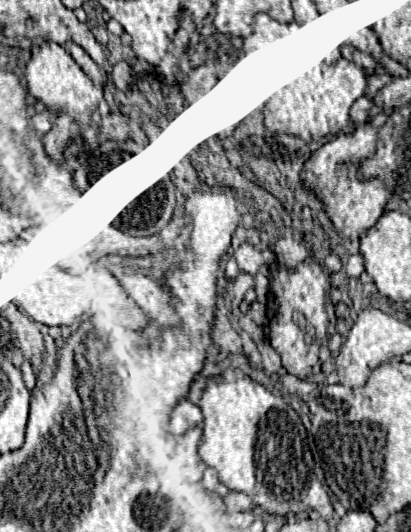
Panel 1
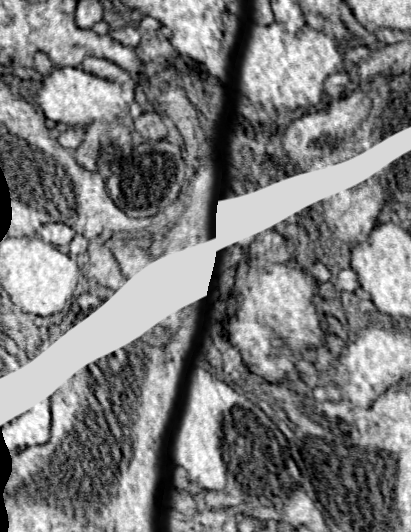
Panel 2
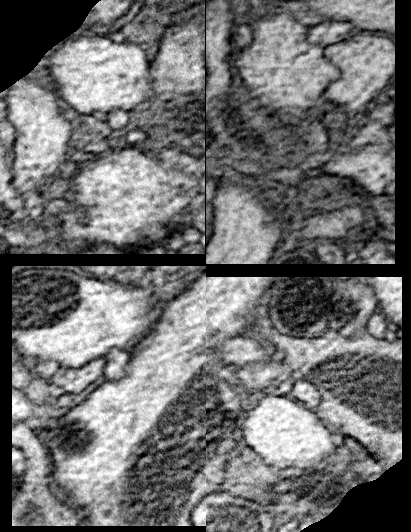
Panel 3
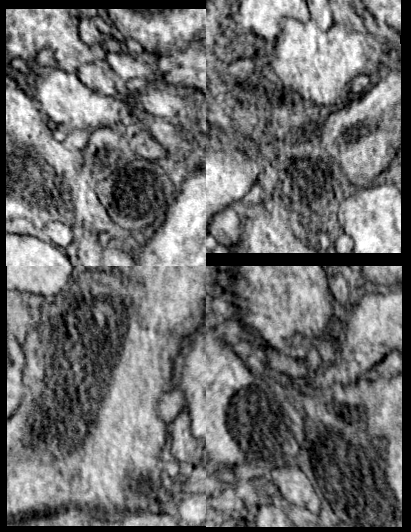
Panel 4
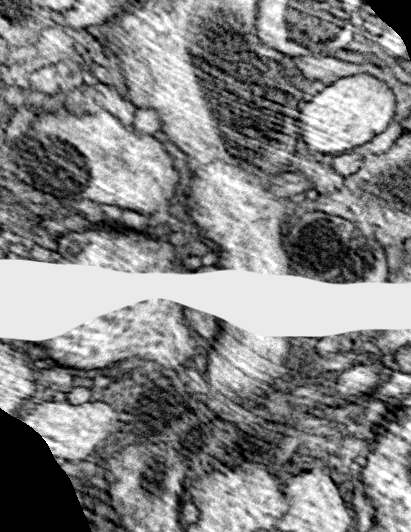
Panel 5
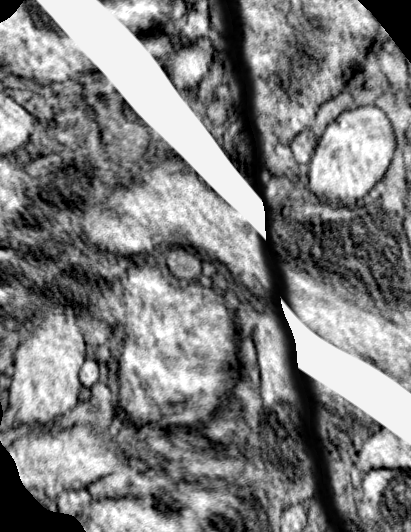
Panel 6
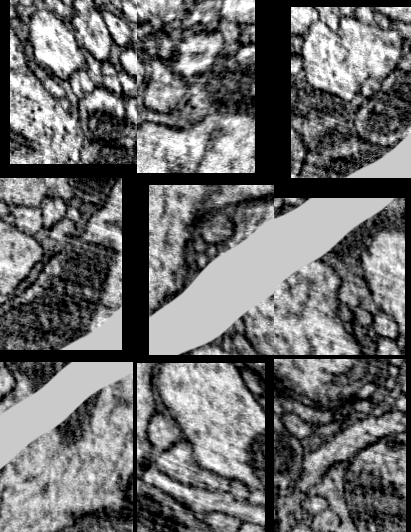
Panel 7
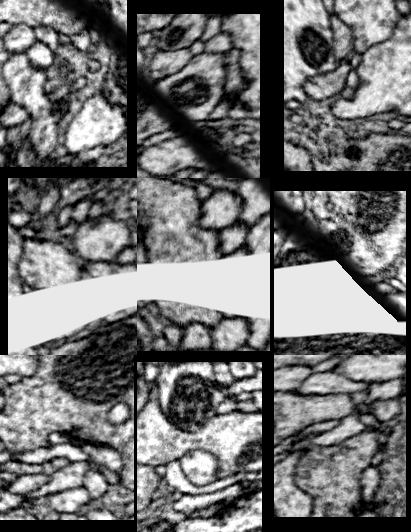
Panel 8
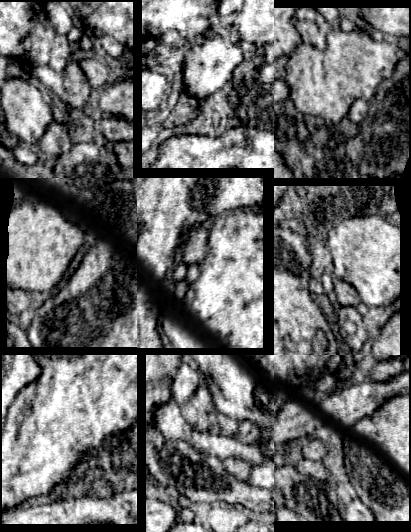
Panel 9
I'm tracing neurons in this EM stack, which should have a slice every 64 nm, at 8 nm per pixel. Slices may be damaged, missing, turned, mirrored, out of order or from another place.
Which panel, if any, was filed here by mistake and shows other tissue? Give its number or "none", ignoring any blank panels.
8

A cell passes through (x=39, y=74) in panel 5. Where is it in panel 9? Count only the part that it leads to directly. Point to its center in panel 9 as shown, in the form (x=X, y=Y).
(x=271, y=475)

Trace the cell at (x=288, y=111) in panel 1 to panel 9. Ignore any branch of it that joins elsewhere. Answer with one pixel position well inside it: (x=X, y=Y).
(x=327, y=83)

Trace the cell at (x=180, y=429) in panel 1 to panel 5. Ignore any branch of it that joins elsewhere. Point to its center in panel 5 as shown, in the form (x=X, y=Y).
(x=146, y=121)

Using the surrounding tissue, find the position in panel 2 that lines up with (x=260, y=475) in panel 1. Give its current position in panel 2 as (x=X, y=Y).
(x=231, y=476)

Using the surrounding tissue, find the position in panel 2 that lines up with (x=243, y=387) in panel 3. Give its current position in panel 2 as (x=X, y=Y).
(x=93, y=279)

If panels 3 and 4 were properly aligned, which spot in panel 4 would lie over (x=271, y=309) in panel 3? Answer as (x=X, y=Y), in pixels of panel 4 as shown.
(x=146, y=224)

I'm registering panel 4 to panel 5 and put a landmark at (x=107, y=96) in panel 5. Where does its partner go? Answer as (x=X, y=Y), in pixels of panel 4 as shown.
(x=182, y=446)

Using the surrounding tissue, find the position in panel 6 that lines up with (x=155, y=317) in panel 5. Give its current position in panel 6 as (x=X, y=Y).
(x=169, y=315)

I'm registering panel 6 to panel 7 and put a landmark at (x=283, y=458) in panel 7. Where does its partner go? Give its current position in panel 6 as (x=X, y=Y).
(x=286, y=433)

